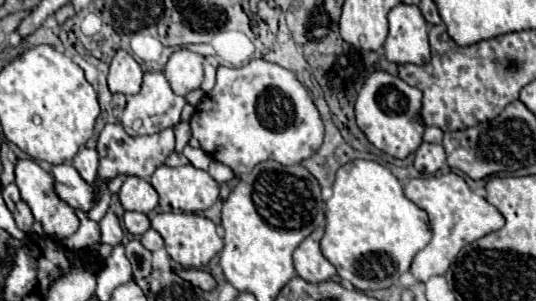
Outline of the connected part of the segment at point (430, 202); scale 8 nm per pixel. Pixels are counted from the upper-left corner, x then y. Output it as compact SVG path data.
M454 172L436 174L436 176L428 176L428 178L414 178L404 186L404 194L416 206L426 210L426 214L430 218L430 228L432 228L430 244L416 254L412 268L410 268L410 272L420 282L426 282L428 278L432 278L436 274L444 274L448 270L448 266L452 264L452 260L456 258L456 254L466 244L480 240L482 236L496 232L504 226L504 216L492 204L488 204L488 200L474 194L470 190L470 186L464 182L464 178L460 178Z

